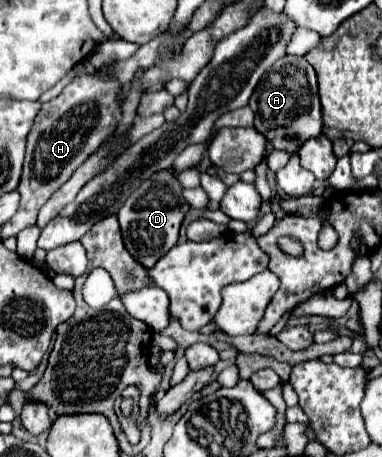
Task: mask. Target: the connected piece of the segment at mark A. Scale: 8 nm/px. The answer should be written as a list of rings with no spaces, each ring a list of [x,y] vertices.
[[[283,57],[279,59],[265,77],[257,83],[249,107],[255,113],[255,129],[271,141],[273,149],[297,153],[307,139],[319,137],[323,131],[321,103],[317,93],[315,69],[305,61],[305,57]]]

